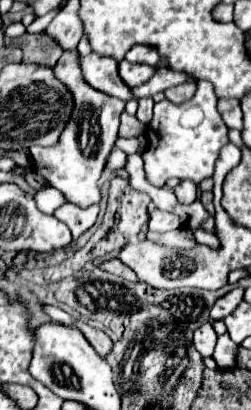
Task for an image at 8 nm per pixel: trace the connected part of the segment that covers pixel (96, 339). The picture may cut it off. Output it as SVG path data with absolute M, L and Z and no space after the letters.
M75 319L75 323L73 323L87 339L89 339L89 343L93 345L93 349L101 355L101 357L105 357L109 351L111 351L111 345L113 345L113 341L101 331L101 329L95 329L95 327L91 327L91 325L87 325L85 321L81 321L81 319Z

